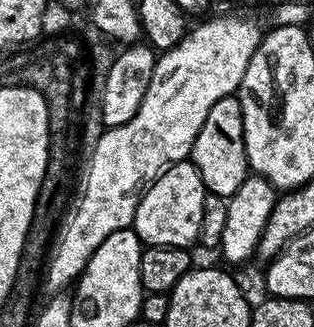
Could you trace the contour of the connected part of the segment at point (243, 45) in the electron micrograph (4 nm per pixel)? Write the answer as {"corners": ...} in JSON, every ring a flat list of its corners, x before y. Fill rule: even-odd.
{"corners":[[215,17,201,22,196,29,194,26,177,47,164,49,156,56,153,75,149,87,145,87,145,99,141,99,137,115,133,115,129,123,121,123,121,127,104,128,97,147,90,150,79,206,71,218,66,218,67,226,65,221,63,234,61,229,53,245,55,254,52,257,50,254,45,269,45,285,51,291,66,290,83,274,93,251,97,251,109,235,134,226,139,192,144,186,168,165,190,158,197,131,201,131,209,107,213,107,217,99,225,99,238,90,245,67,249,59,253,59,253,51,257,51,260,36,261,29,251,21]]}

